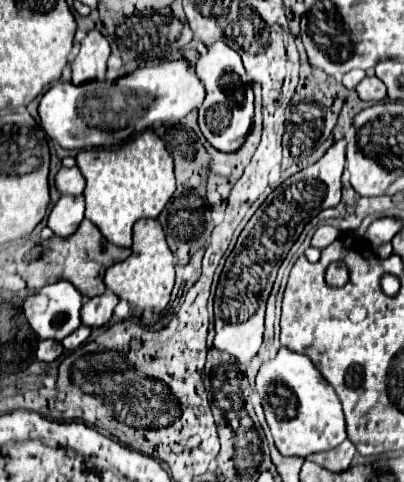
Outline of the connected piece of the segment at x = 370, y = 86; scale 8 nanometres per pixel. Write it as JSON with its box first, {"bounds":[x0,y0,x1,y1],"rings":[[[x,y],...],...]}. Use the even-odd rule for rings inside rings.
{"bounds":[355,73,387,101],"rings":[[[371,73],[357,85],[355,91],[363,101],[383,101],[387,97],[385,85]]]}

